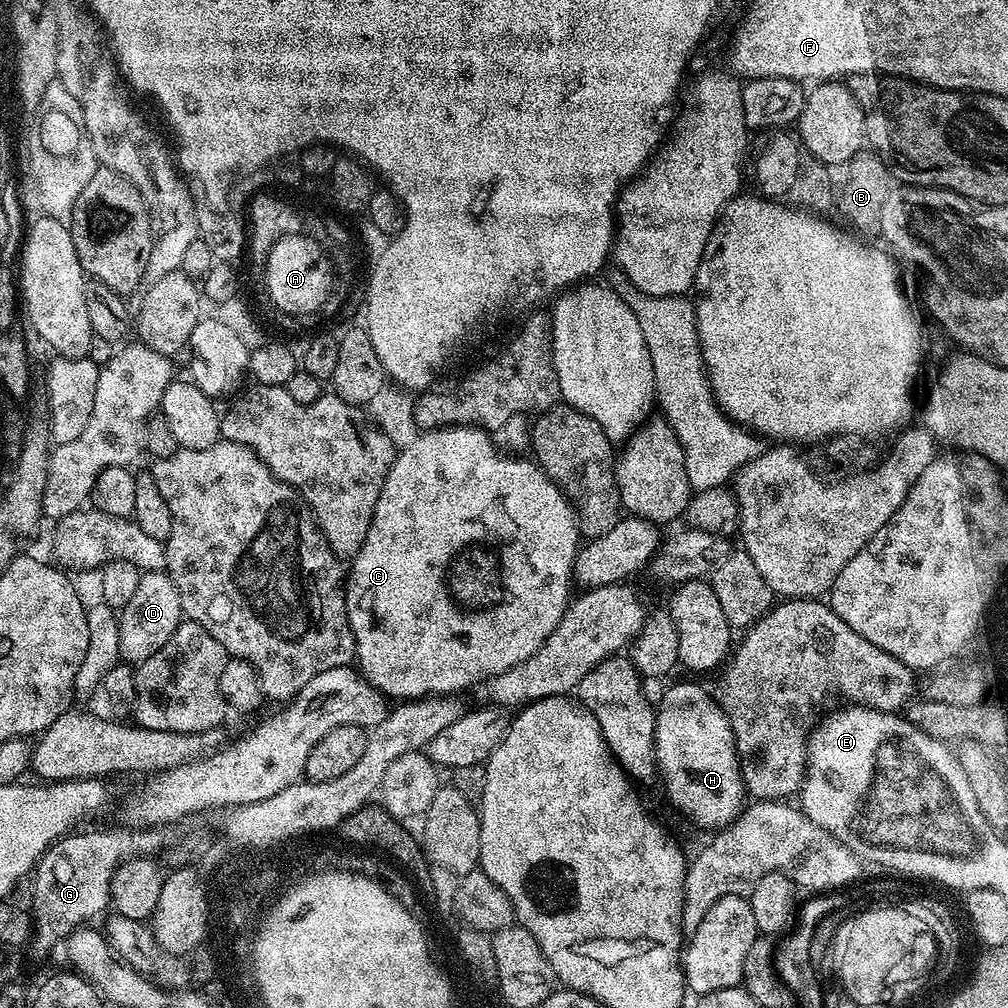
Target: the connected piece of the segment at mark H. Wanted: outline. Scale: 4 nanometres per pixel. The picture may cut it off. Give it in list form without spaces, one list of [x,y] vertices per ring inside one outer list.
[[[672,684],[660,696],[655,705],[656,766],[659,779],[664,779],[664,792],[676,803],[680,812],[688,812],[704,828],[719,830],[740,815],[746,804],[744,779],[740,773],[740,759],[736,753],[736,739],[726,714],[720,709],[720,701],[700,684]]]

